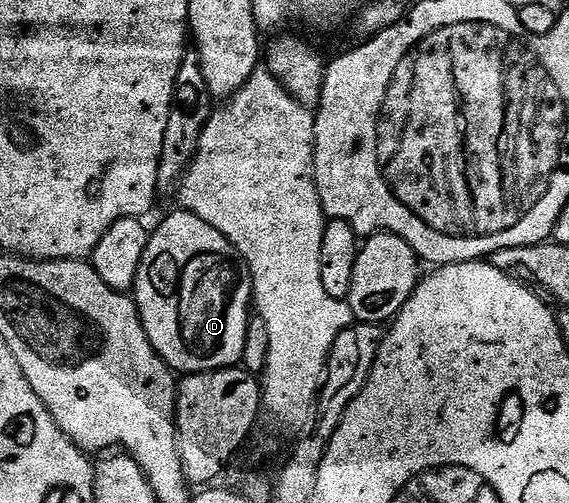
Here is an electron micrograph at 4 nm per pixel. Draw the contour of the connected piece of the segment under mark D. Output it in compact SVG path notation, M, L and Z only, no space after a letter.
M178 211L171 213L147 238L145 255L141 259L141 267L137 271L137 279L133 290L133 300L139 309L139 318L153 343L153 347L159 352L159 356L171 366L172 370L178 371L183 375L192 373L211 373L214 369L229 369L240 364L243 352L247 349L247 320L253 317L253 294L251 292L251 271L248 269L243 256L209 223L205 223L195 213Z

